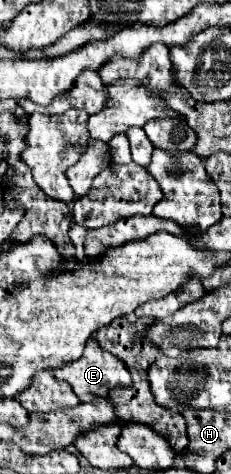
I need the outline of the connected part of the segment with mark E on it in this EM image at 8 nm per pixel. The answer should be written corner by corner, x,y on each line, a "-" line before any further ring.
89,338
83,356
75,360
75,364
59,368
59,372
53,372
53,376
57,380
69,382
81,402
107,398
109,390
117,384
131,384
131,374
127,372
127,366
111,352
99,348
93,338

